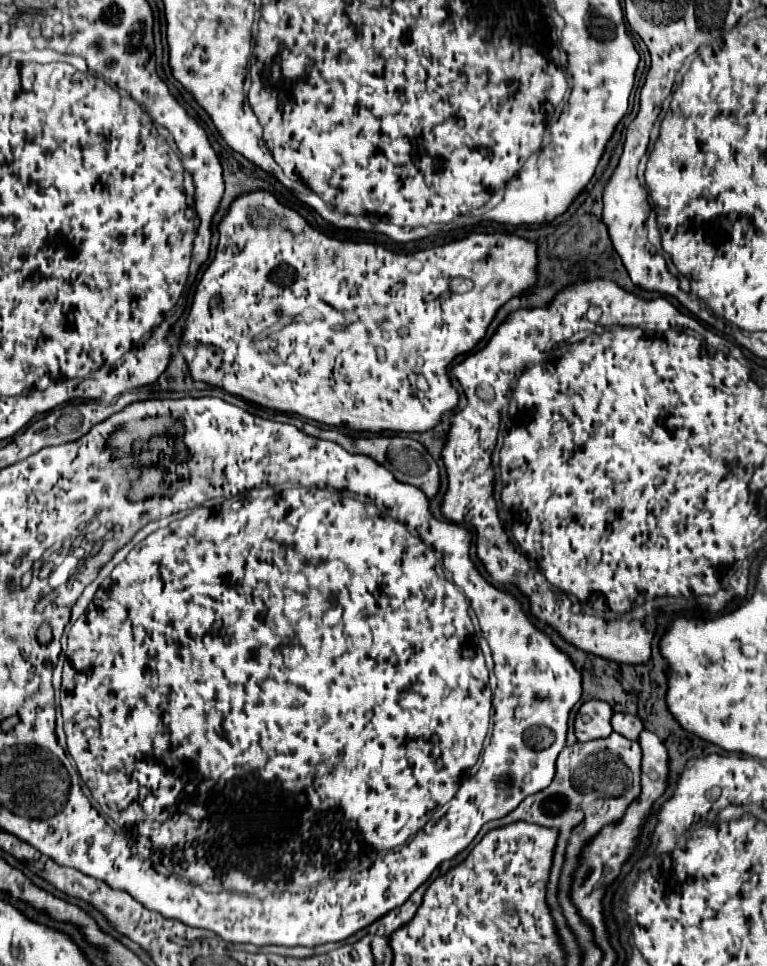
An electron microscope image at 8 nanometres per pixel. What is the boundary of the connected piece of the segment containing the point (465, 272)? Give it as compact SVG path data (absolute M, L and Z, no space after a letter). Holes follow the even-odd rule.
M252 192L240 196L236 202L232 202L228 216L218 226L220 232L220 244L216 248L216 256L212 264L206 268L194 296L194 304L190 310L190 316L186 320L184 336L180 342L180 350L188 362L190 374L194 380L206 382L210 386L224 388L226 392L240 396L244 400L250 400L255 404L270 410L288 412L304 418L310 418L314 422L326 424L326 426L346 426L352 430L368 430L368 432L382 432L382 430L394 430L394 432L426 432L434 428L440 422L440 416L446 410L452 410L458 404L458 392L448 380L446 366L458 356L470 352L480 338L486 334L486 326L492 322L496 310L508 302L512 296L520 296L524 290L532 288L536 284L536 244L528 242L524 238L512 236L512 234L478 234L472 232L470 236L462 240L454 240L444 246L434 246L416 254L392 254L384 250L378 244L358 244L358 242L344 242L328 238L314 228L308 226L308 222L294 212L288 206L282 206L272 194L268 192ZM456 276L466 276L474 280L474 288L466 294L454 294L448 290L448 284ZM424 376L428 382L428 390L422 392L416 386L416 378Z

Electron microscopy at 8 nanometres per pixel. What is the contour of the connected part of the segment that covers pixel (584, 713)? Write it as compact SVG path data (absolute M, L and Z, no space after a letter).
M600 700L584 702L574 718L576 738L580 742L588 742L588 740L610 736L612 732L610 718L612 718L612 708L606 702Z

